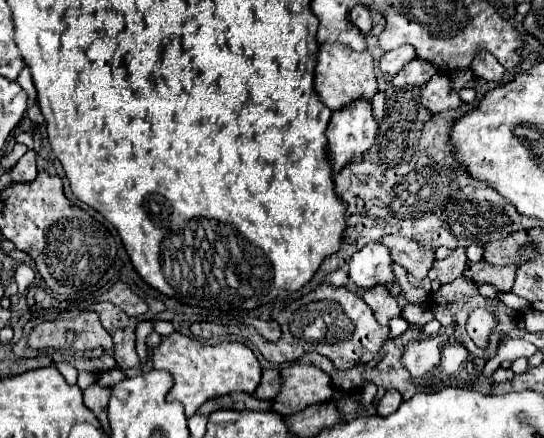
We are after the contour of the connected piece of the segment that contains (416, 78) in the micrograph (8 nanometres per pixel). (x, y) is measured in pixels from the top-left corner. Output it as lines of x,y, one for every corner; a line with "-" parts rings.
415,58
405,65
391,80
397,88
405,86
421,86
437,72
437,69
431,62

